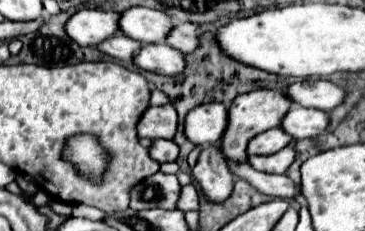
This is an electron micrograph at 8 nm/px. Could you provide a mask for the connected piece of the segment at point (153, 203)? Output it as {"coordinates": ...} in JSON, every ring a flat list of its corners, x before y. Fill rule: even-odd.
{"coordinates":[[158,171,156,175,144,179,140,185,136,185,130,193,130,207,132,209,176,209,178,197,180,197,180,183,176,175,166,175]]}

